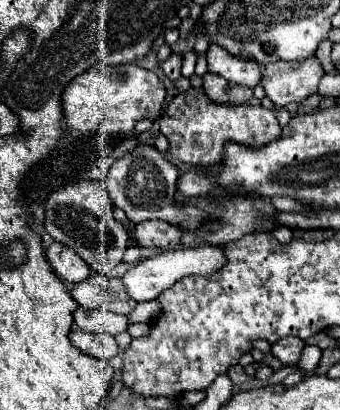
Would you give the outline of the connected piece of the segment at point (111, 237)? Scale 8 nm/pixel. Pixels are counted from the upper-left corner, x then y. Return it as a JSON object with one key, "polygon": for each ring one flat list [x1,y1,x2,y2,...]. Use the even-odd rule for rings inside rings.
{"polygon":[[78,181,54,191,46,203,46,221,44,229,52,239,72,247,92,271,108,273,118,263,122,263,124,251,128,249,130,237,122,223,112,217,112,203,106,195,106,185,100,181],[58,215,64,215,58,223]]}

